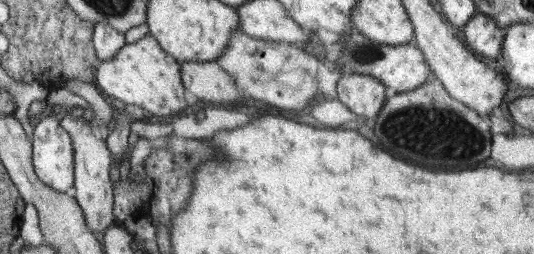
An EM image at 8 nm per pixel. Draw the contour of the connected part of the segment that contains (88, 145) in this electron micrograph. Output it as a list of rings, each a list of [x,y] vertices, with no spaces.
[[[70,112],[61,120],[61,126],[65,128],[74,140],[74,167],[77,168],[77,178],[74,182],[76,188],[76,201],[80,204],[88,229],[100,236],[106,229],[115,225],[113,182],[109,179],[110,165],[115,161],[106,141],[99,137],[95,129],[83,118],[72,118]]]

